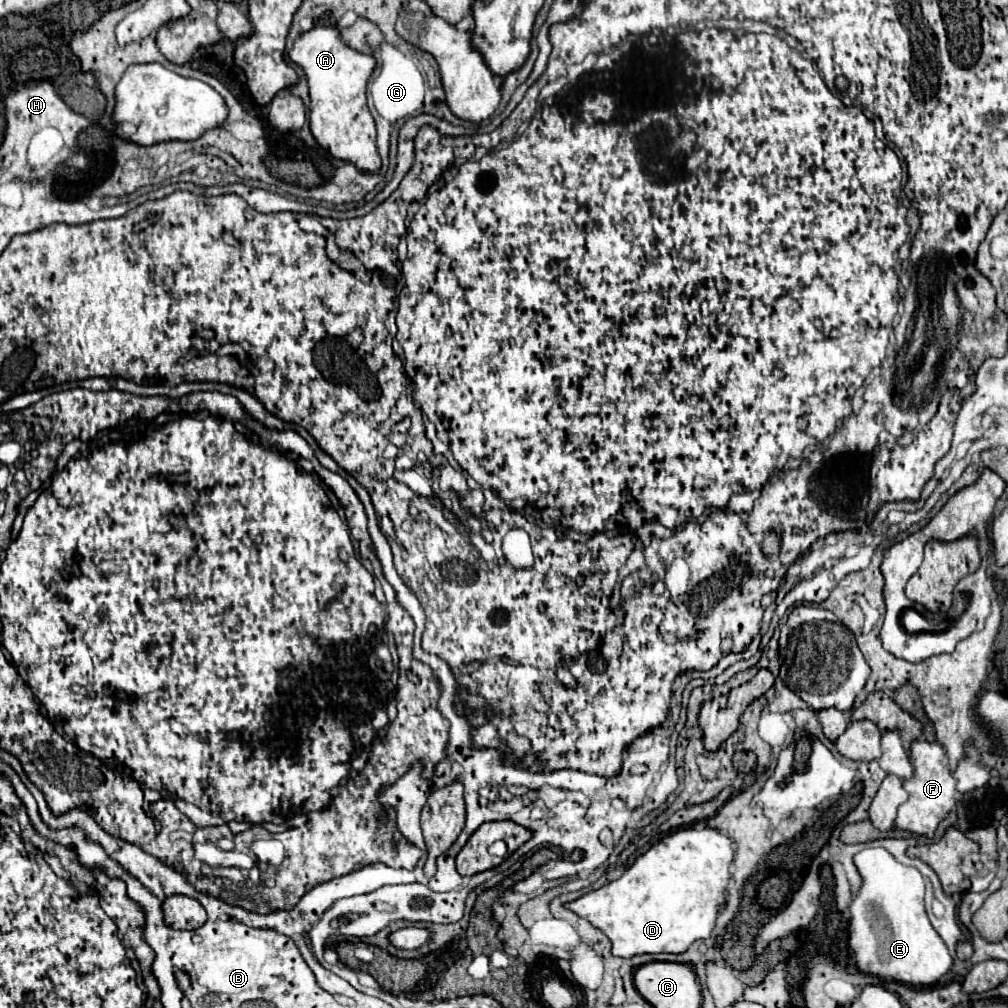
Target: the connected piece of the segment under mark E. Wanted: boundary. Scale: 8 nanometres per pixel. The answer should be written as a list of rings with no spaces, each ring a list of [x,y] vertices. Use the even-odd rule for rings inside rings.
[[[863,849],[855,855],[855,865],[863,877],[863,887],[853,899],[851,925],[849,925],[849,947],[855,953],[855,963],[861,973],[879,975],[883,979],[895,979],[913,987],[931,987],[943,975],[947,975],[953,967],[953,957],[949,955],[947,945],[939,937],[939,933],[931,927],[929,917],[925,913],[923,897],[925,897],[925,881],[915,867],[907,867],[899,863],[885,849]]]

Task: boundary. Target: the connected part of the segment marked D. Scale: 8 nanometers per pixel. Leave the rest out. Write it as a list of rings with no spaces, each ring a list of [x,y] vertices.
[[[711,827],[677,828],[653,845],[647,853],[639,855],[635,863],[615,881],[605,887],[585,893],[573,903],[567,903],[573,913],[587,919],[593,927],[603,931],[611,941],[611,953],[615,957],[635,957],[643,953],[683,953],[691,943],[707,939],[715,929],[715,919],[721,905],[725,905],[725,889],[729,883],[729,865],[733,861],[733,841]]]

